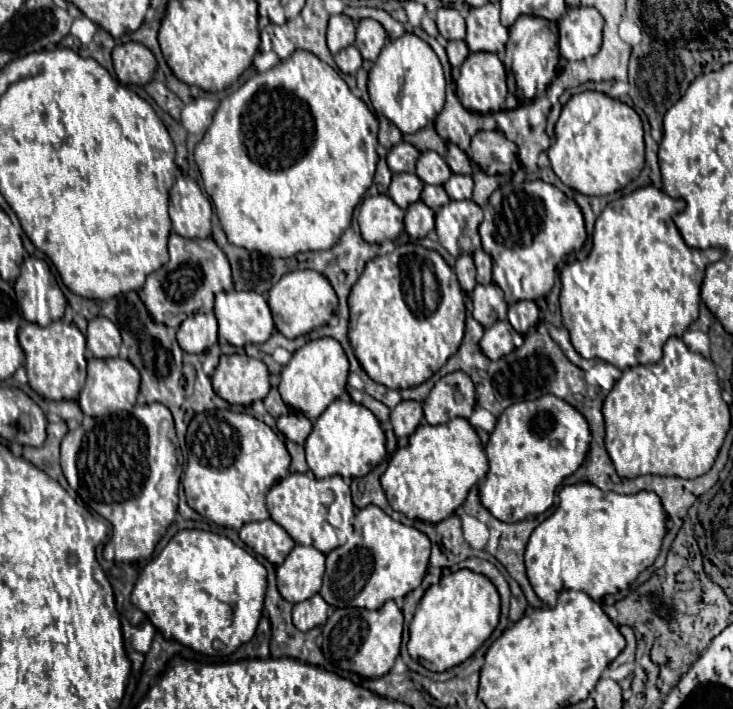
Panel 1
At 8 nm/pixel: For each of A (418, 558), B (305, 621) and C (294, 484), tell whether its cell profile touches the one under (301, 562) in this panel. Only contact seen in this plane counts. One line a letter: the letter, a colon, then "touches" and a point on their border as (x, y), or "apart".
A: touches (323, 574)
B: touches (305, 599)
C: touches (313, 547)

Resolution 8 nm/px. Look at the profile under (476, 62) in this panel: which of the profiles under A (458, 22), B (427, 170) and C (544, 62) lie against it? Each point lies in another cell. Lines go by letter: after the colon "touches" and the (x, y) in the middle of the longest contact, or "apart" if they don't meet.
A: apart
B: apart
C: touches (504, 68)

